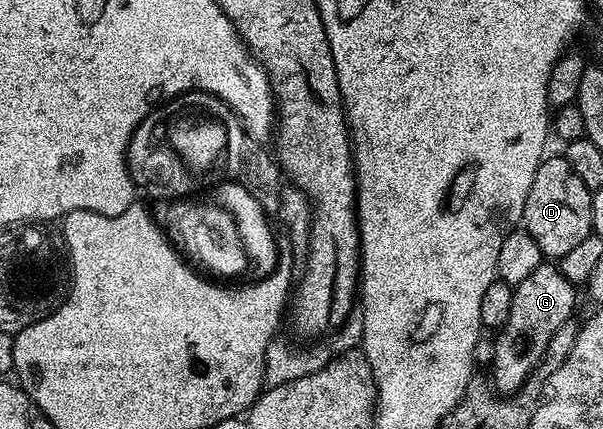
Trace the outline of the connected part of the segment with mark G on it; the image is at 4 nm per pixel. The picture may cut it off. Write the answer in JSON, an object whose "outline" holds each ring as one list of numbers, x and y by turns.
{"outline":[[544,263,524,279,524,283,513,286,512,312,508,314,508,323,497,334,498,342,494,345,494,381,492,385,499,394,513,395,518,392,518,388,529,379,534,370,542,363,542,356,546,353,548,343,552,335,565,321,571,320,574,309,574,293,576,287,559,271,557,264]]}

